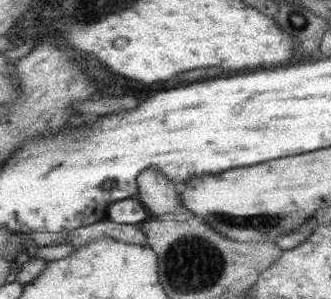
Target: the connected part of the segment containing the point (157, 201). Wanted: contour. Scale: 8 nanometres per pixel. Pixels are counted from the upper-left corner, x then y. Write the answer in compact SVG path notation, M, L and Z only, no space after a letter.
M145 167L135 177L136 199L150 217L164 216L164 213L179 215L183 209L177 197L178 186L170 181L159 169Z

